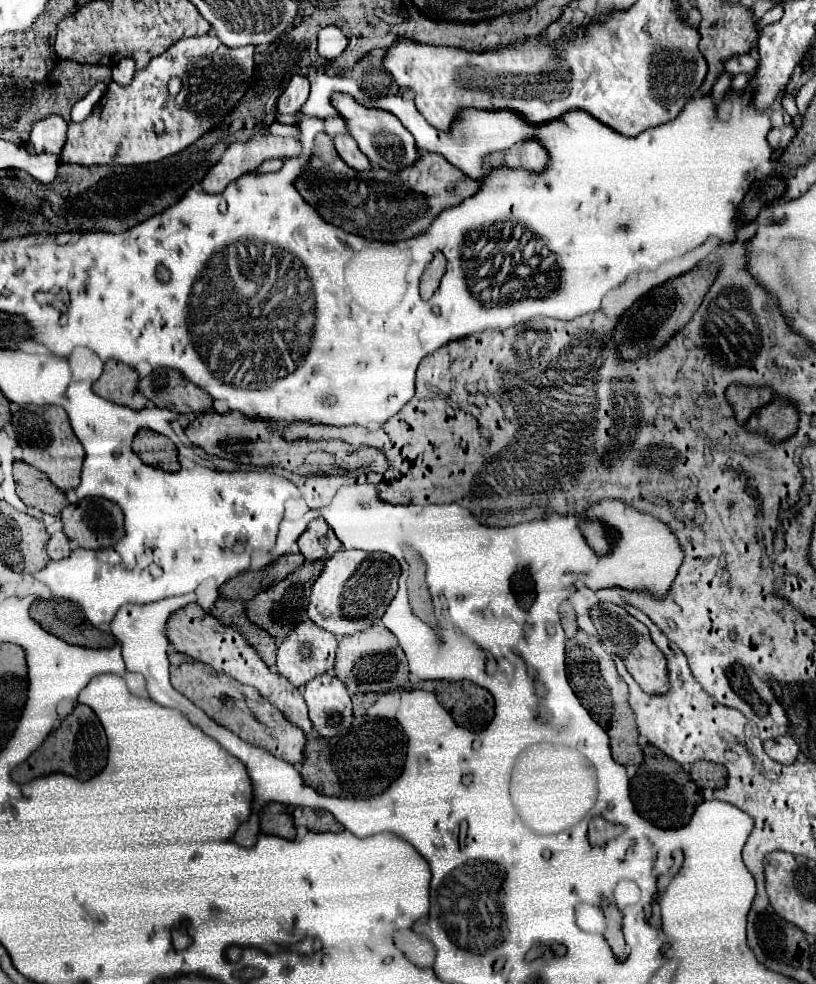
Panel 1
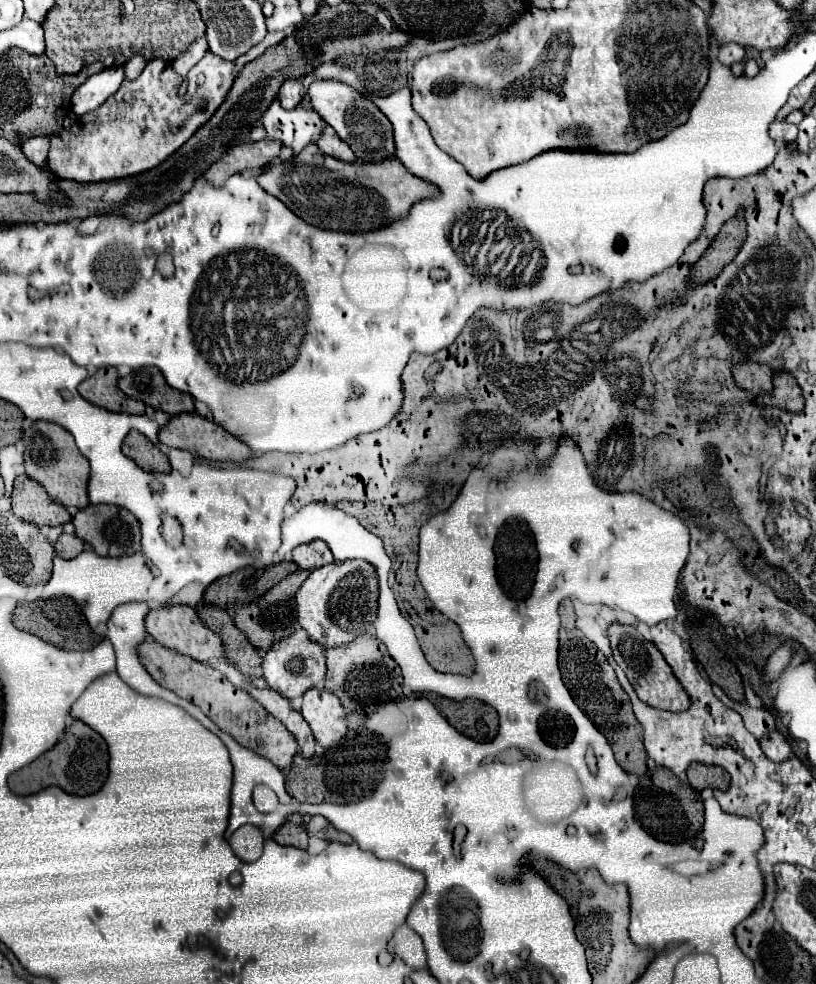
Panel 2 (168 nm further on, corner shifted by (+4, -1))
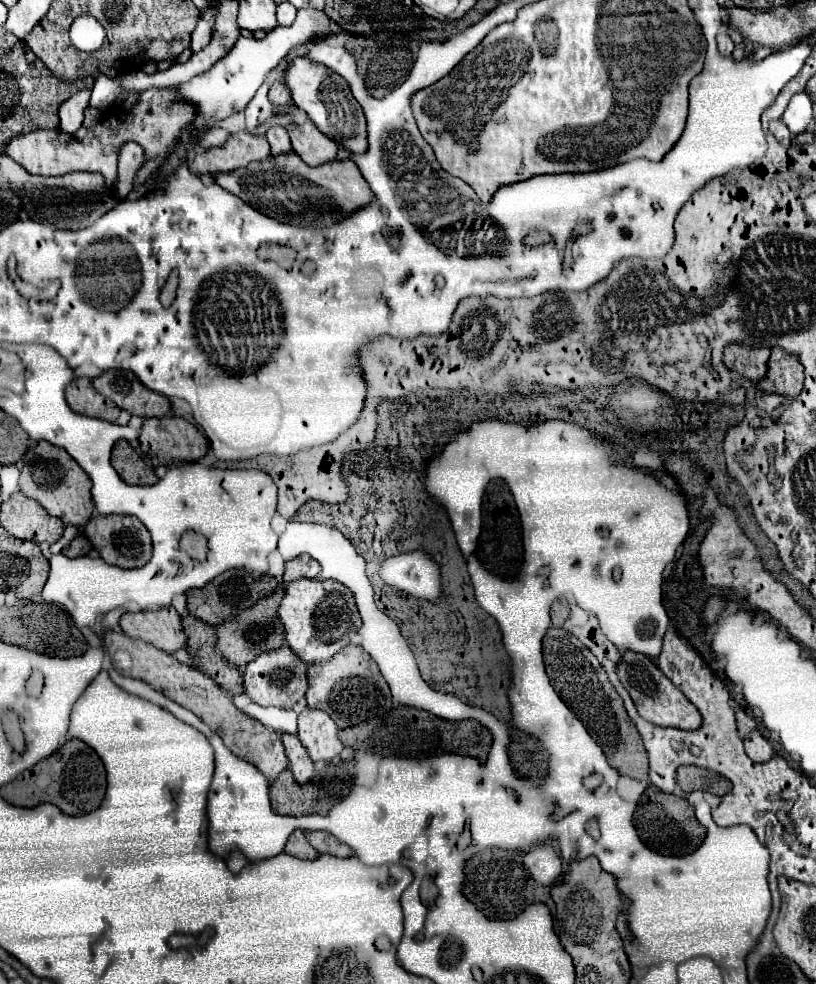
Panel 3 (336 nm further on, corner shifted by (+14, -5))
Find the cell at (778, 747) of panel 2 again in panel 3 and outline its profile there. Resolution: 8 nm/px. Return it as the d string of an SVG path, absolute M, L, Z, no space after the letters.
M753 730L749 736L745 736L745 752L755 762L767 762L773 758L773 748L759 730Z

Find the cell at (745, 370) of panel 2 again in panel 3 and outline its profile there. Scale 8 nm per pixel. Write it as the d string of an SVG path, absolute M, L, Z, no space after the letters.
M731 344L729 348L725 348L725 356L723 356L723 364L729 370L749 378L751 382L759 382L765 378L767 360L769 360L767 348L753 350L753 348L745 348L741 344L737 344L737 346Z

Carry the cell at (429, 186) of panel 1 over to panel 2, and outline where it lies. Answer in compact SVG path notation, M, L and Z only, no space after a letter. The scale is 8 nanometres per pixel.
M309 144L305 150L301 150L299 154L295 154L285 162L275 158L265 168L265 172L257 176L257 182L265 192L281 200L293 214L297 214L307 224L339 232L367 232L383 226L385 222L405 218L409 214L409 208L417 200L433 196L437 192L435 186L423 182L421 178L411 176L395 158L381 162L341 162L337 158L325 156L315 144Z

